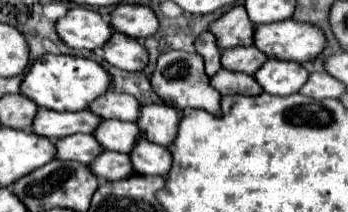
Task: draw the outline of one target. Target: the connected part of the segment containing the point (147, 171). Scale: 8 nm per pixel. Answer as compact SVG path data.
M140 140L136 148L130 152L130 162L134 174L166 176L172 166L172 156L168 148L152 144L148 140Z

